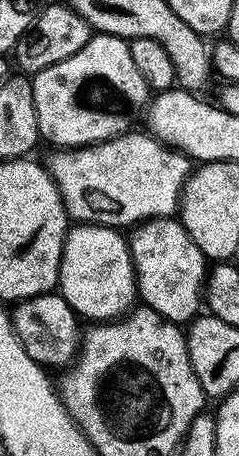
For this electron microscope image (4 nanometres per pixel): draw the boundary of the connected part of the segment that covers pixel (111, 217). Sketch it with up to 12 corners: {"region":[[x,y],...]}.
{"region":[[147,132],[56,149],[81,225],[175,218],[189,158]]}

